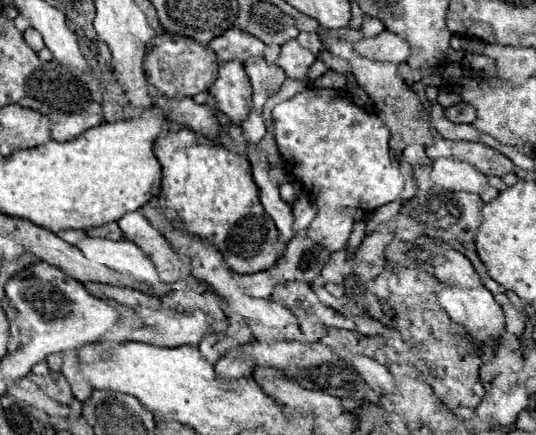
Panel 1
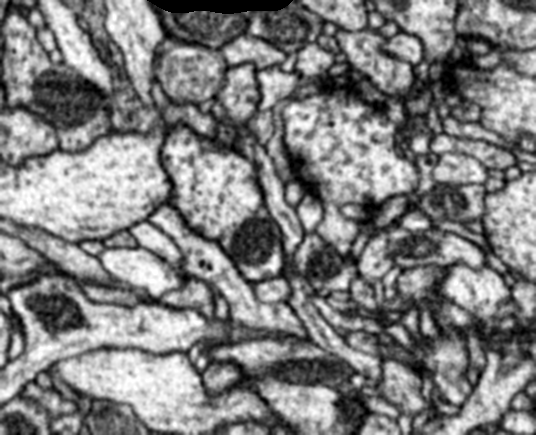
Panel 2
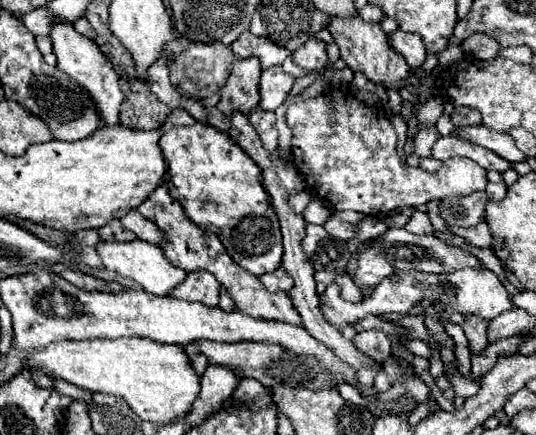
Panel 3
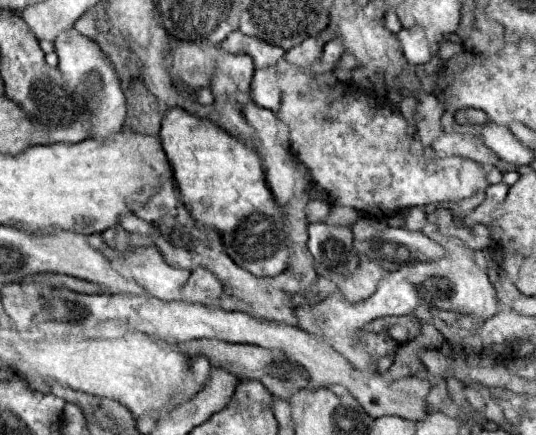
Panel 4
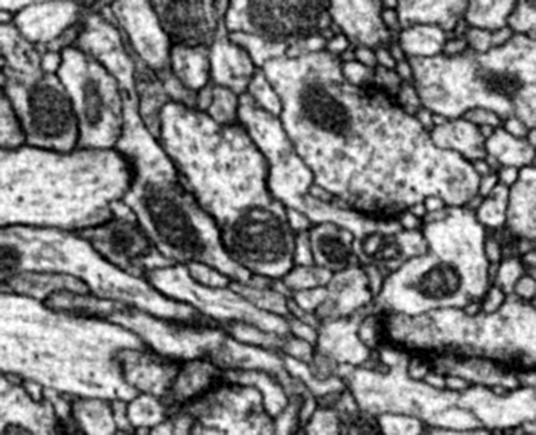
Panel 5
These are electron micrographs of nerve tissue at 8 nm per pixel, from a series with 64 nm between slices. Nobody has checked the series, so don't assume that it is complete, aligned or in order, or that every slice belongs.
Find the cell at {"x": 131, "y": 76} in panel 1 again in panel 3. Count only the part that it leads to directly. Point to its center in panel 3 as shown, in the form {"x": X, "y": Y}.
{"x": 140, "y": 19}

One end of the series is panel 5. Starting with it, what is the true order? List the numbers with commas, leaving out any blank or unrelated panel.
5, 4, 3, 2, 1

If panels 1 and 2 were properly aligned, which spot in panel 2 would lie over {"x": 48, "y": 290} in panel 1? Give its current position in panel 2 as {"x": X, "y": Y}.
{"x": 50, "y": 295}

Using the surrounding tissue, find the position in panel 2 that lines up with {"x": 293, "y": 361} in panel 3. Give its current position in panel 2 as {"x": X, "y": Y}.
{"x": 292, "y": 359}

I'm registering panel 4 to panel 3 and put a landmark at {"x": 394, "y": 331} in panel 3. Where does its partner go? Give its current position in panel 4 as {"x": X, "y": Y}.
{"x": 391, "y": 334}

